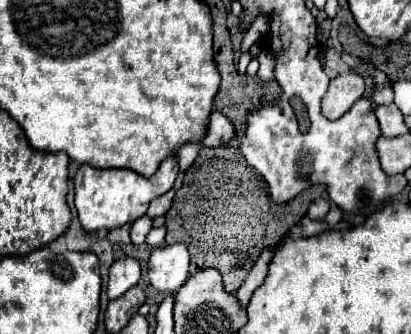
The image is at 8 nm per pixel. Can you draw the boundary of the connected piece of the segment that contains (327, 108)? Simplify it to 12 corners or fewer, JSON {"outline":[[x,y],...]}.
{"outline":[[349,71],[331,79],[321,101],[327,119],[343,117],[365,91]]}

